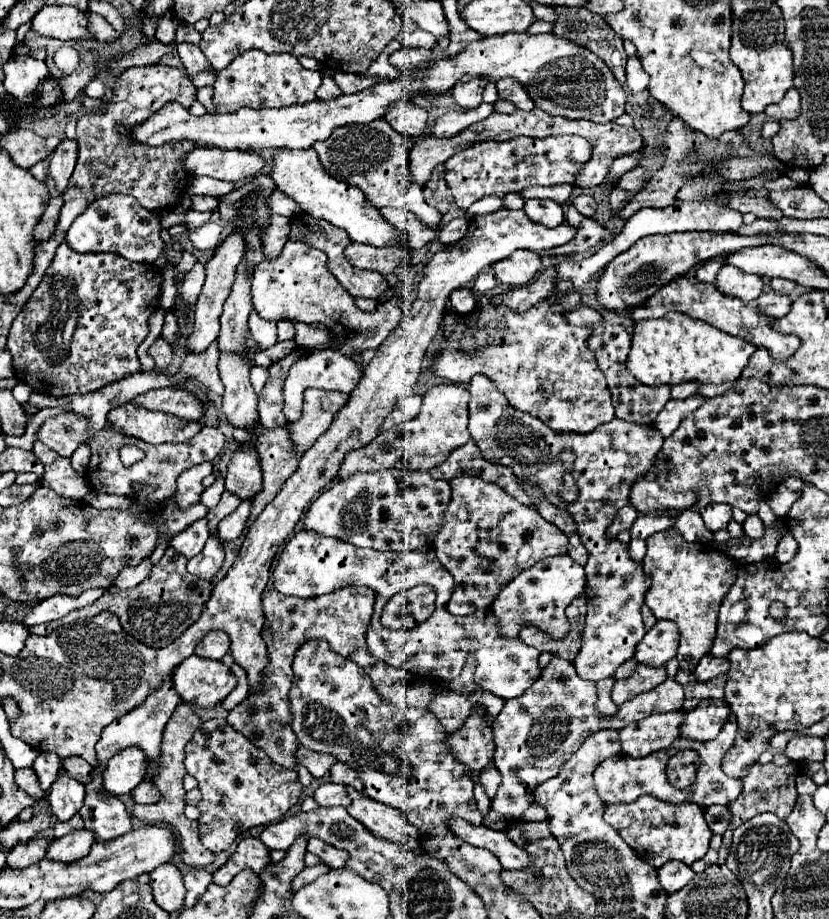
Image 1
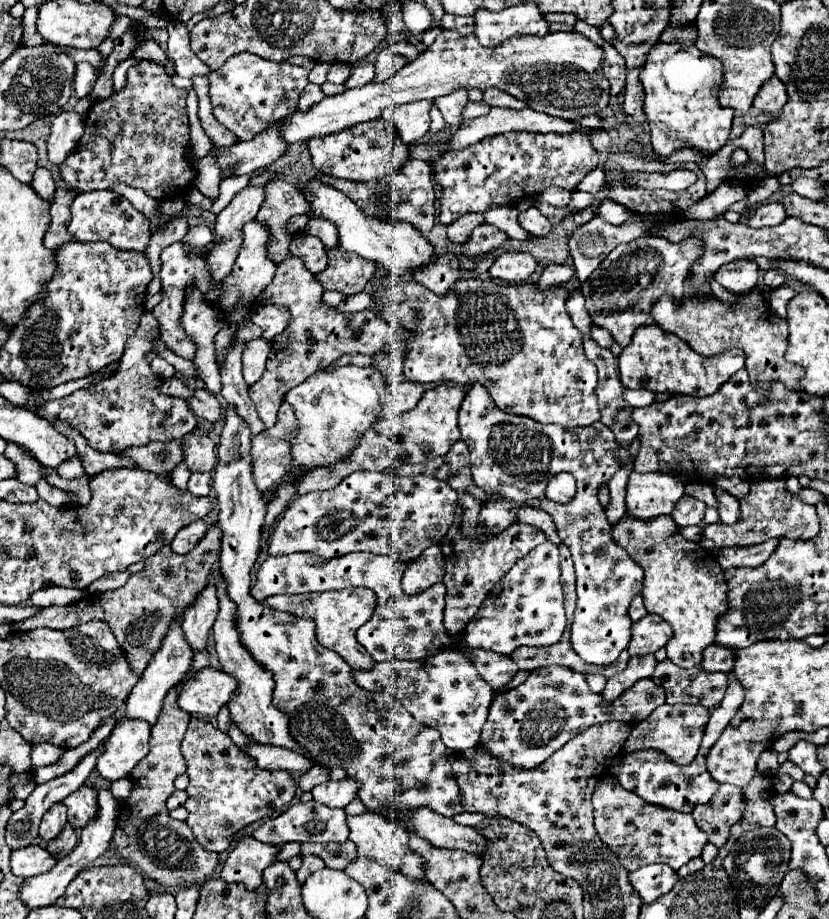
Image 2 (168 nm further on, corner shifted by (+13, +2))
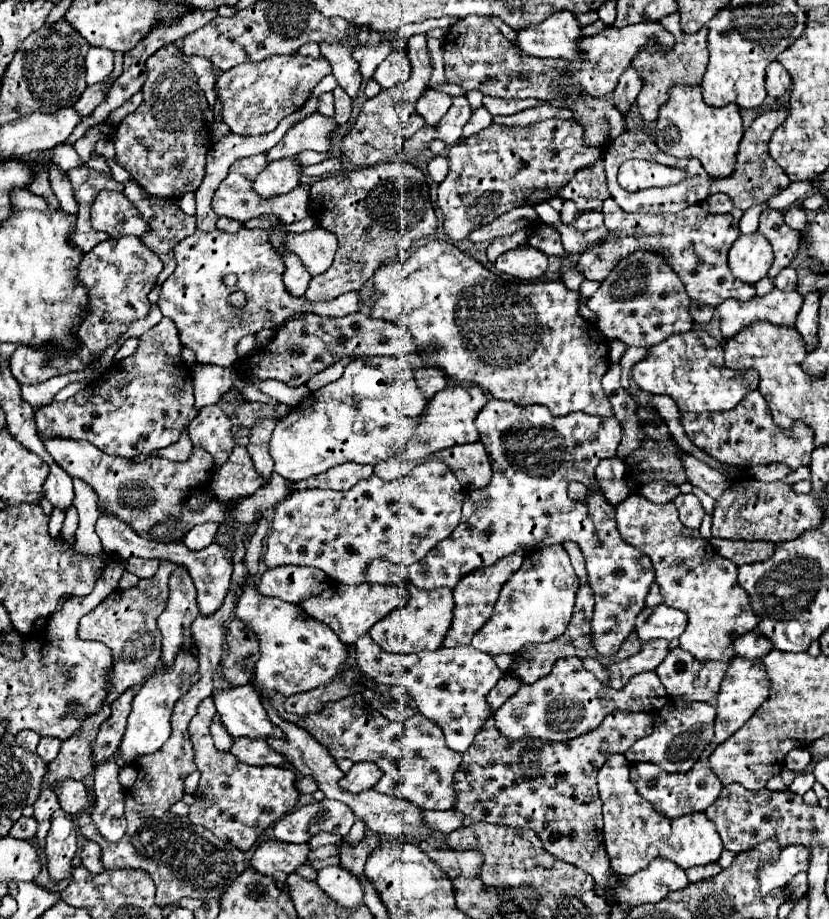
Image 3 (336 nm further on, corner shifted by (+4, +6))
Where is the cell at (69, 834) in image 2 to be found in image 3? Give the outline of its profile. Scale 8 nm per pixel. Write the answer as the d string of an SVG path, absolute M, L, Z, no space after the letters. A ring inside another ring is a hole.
M88 841L88 843L84 845L84 849L82 849L82 865L84 865L88 871L92 871L92 873L102 873L102 871L104 871L104 865L102 865L100 857L102 857L100 845L94 843L94 841Z

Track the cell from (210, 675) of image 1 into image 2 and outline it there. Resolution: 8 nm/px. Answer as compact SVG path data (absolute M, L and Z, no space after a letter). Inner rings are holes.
M207 667L197 673L191 673L189 679L177 685L177 703L191 715L197 717L215 717L225 705L237 683L225 671Z

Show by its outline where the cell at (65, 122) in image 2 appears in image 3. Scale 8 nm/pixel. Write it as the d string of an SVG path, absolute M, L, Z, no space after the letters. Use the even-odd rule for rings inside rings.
M100 81L98 85L88 85L74 107L82 117L88 117L104 99L106 99L106 87L104 81Z

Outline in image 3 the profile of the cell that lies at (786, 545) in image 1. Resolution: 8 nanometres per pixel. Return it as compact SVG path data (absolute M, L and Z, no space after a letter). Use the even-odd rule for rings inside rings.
M714 537L710 539L710 543L722 557L734 561L736 565L766 561L776 547L764 541L726 541L726 539L714 539Z

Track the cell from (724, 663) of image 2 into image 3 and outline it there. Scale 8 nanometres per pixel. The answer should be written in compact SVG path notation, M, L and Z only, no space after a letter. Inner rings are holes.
M750 631L734 641L734 649L736 649L738 657L754 661L754 659L762 659L766 653L770 653L774 649L774 645L770 643L768 637L762 637L758 631Z

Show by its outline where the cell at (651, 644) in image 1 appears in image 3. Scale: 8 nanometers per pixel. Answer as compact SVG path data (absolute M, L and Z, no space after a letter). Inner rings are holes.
M658 605L658 607L646 607L636 617L636 633L642 643L654 641L654 639L678 639L688 625L686 613L680 609Z

